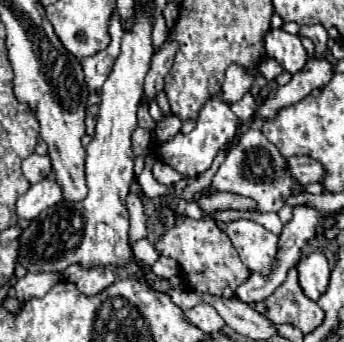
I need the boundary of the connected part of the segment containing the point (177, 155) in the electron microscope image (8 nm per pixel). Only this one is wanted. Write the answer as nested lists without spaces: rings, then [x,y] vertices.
[[[213,97],[199,111],[195,129],[191,133],[187,133],[187,135],[177,133],[173,141],[157,145],[155,147],[155,157],[159,161],[171,165],[175,171],[179,171],[179,173],[183,173],[187,177],[197,177],[197,175],[205,173],[211,167],[217,151],[235,135],[235,131],[237,131],[237,117],[233,115],[233,111],[229,109],[227,103],[223,103],[221,99]]]

